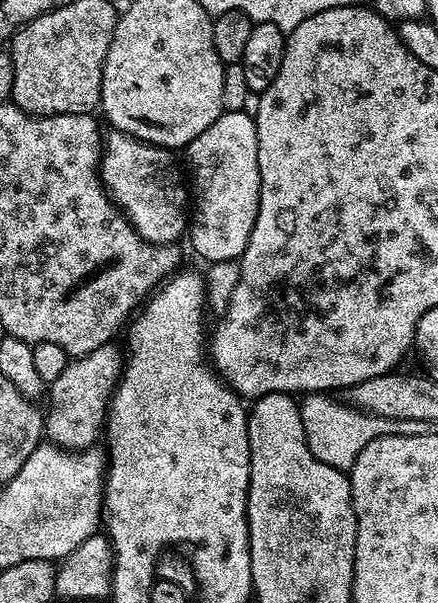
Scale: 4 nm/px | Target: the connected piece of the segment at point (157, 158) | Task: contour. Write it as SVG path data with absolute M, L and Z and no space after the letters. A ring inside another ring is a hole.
M110 131L105 134L102 142L102 164L100 176L102 188L110 195L110 200L122 210L123 217L130 222L145 241L154 245L173 245L183 240L188 229L188 181L178 170L178 161L169 149L161 149L158 145L150 145L130 137L126 133Z

